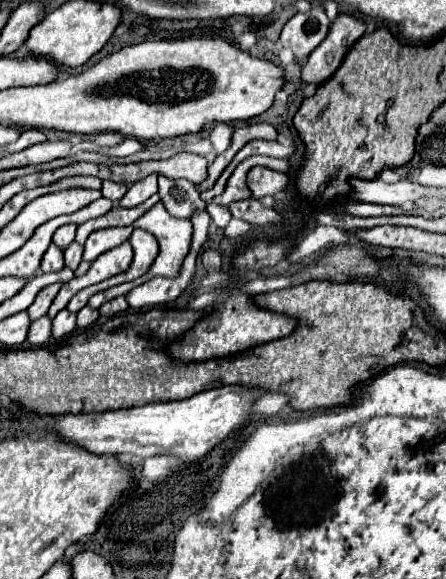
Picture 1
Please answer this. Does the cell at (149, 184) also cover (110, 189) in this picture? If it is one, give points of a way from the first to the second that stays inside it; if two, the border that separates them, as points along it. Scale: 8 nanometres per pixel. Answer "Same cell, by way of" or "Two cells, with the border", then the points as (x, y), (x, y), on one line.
Two cells, with the border (117, 204), (123, 198), (123, 195), (125, 195), (125, 193), (127, 193), (127, 191), (129, 190), (130, 184)

